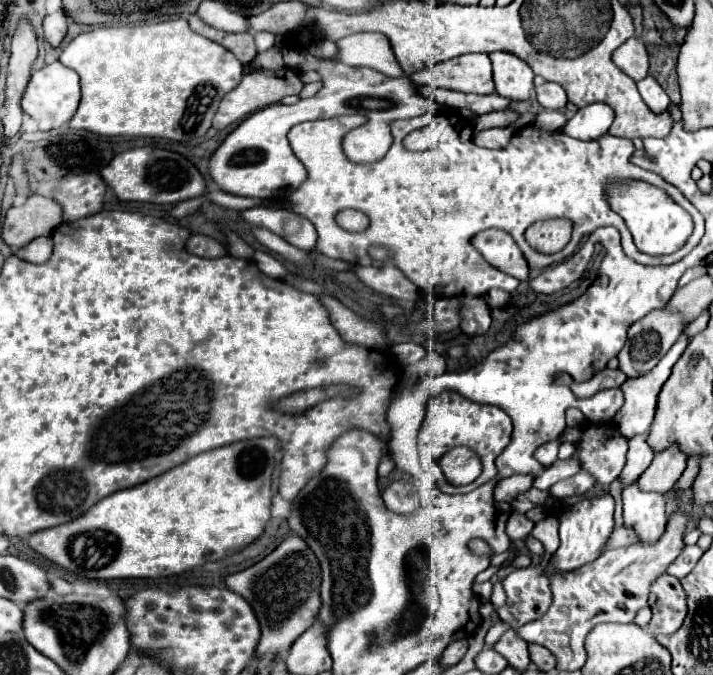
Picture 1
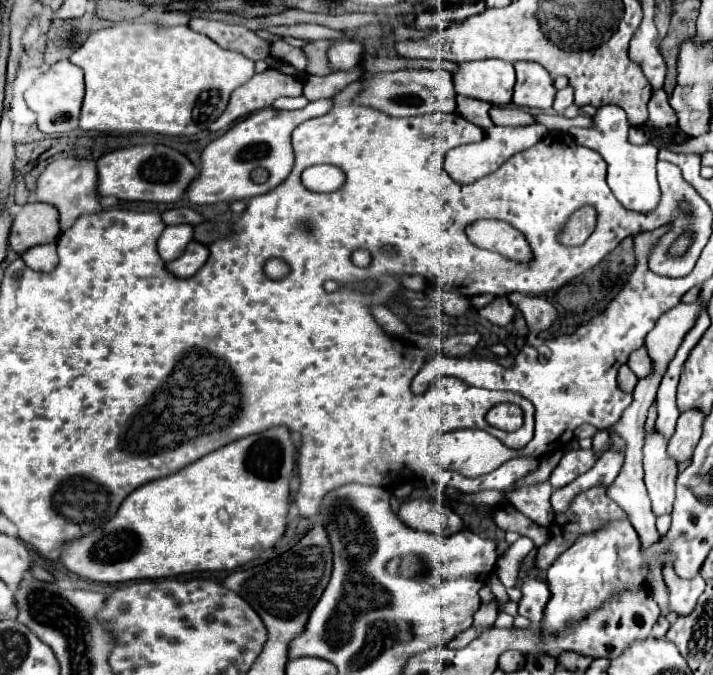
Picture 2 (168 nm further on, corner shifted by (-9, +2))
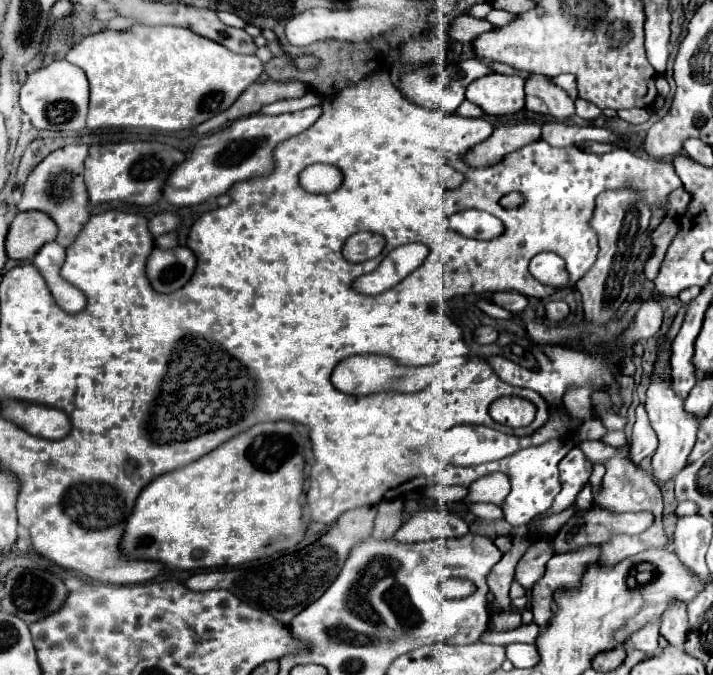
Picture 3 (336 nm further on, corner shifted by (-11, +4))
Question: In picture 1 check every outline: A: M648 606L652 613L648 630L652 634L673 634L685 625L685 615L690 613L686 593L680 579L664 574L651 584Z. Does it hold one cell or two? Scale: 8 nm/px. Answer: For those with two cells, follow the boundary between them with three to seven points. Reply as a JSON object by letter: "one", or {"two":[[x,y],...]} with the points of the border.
{"A":"one"}

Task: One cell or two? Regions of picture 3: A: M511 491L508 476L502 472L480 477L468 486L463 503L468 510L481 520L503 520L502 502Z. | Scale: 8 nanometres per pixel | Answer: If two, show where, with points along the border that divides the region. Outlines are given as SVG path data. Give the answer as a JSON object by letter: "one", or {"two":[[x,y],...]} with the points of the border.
{"A":{"two":[[467,506],[474,502],[491,502],[500,506]]}}

